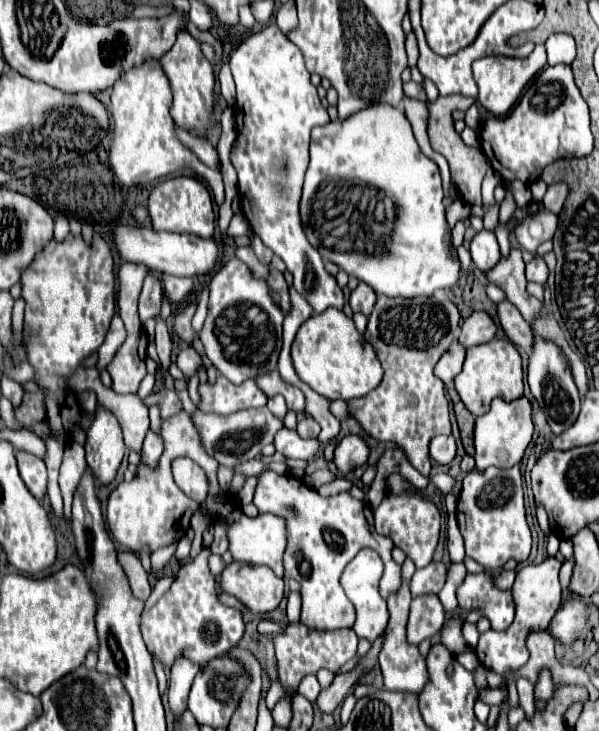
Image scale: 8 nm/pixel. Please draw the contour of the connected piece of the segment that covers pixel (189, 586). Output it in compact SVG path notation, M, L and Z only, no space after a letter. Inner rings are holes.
M204 548L194 560L182 564L182 568L178 570L180 576L176 578L172 588L164 596L160 596L160 600L150 610L142 612L140 630L144 642L148 644L154 660L158 660L166 668L170 668L180 654L204 666L208 660L232 650L244 634L242 612L218 600L218 582L208 568L208 556L210 550Z

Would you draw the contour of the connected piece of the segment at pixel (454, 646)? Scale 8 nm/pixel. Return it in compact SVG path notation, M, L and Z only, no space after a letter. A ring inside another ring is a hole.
M452 616L446 620L444 628L442 628L442 644L454 652L454 654L460 654L460 652L466 652L470 650L460 634L460 628L462 628L462 620L458 616Z

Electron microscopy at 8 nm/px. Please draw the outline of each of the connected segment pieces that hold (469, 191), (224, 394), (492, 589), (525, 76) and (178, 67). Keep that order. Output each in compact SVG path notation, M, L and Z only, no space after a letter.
M438 96L434 102L426 102L430 116L428 116L428 136L430 136L430 144L436 152L440 152L448 164L450 164L450 172L452 172L452 180L458 184L458 190L462 194L462 200L468 204L482 204L482 196L480 196L480 188L482 188L482 180L484 174L488 172L488 160L484 158L484 152L480 148L470 148L462 142L460 134L454 130L454 120L452 120L452 112L454 110L468 110L472 104L476 102L476 98L468 98L468 96Z
M218 376L218 392L210 392L208 400L200 400L200 410L230 414L250 404L266 404L268 396L256 386L254 378L244 380L240 386L234 386L224 376Z
M484 570L478 574L466 572L466 578L456 590L460 610L478 610L482 618L490 620L492 630L506 630L516 616L516 604L512 590L500 590L496 586L496 574Z
M544 44L536 46L534 52L528 56L528 58L506 58L506 56L486 56L486 58L480 58L472 64L472 70L474 70L474 80L480 88L480 94L478 94L478 102L488 110L492 112L494 116L506 116L508 110L514 106L514 102L518 100L522 88L526 86L526 82L530 78L534 78L536 72L541 71L546 66L546 52L544 52Z
M186 32L178 34L176 44L160 58L160 64L170 80L172 86L172 110L170 116L176 122L178 128L192 132L200 138L210 138L212 130L216 126L214 112L216 112L216 76L212 64L206 60L206 56L200 50L200 42L192 38Z

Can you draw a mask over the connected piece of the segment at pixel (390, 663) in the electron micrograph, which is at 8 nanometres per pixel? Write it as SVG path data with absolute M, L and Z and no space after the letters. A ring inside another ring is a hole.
M406 558L402 564L402 584L396 592L392 592L388 596L390 620L388 620L388 626L384 632L384 642L382 642L382 648L378 654L378 662L382 668L386 690L400 690L400 692L416 692L418 694L418 692L422 692L422 688L428 682L428 668L426 668L426 660L418 652L418 646L414 646L406 640L406 624L408 624L408 612L410 612L410 602L412 602L410 578L412 578L415 570L413 561Z

